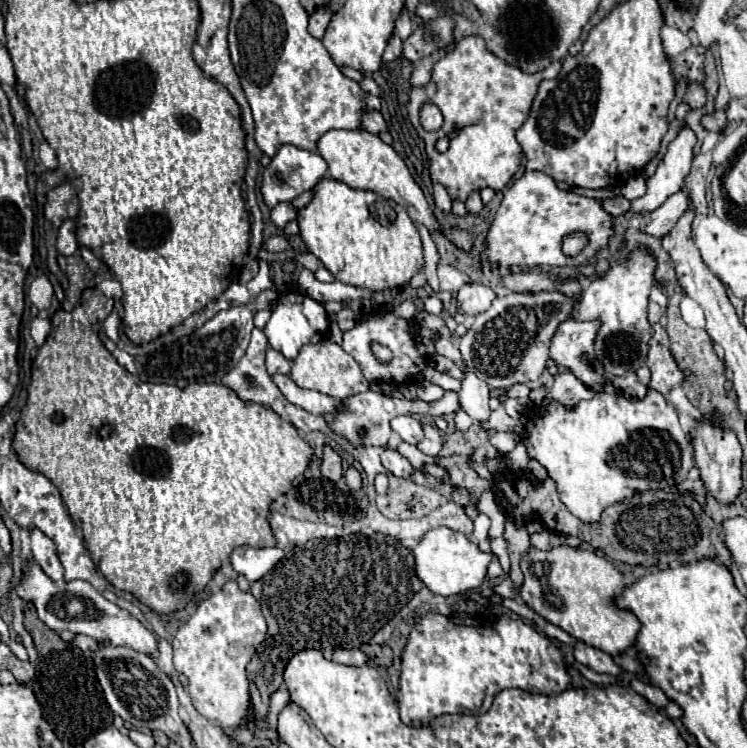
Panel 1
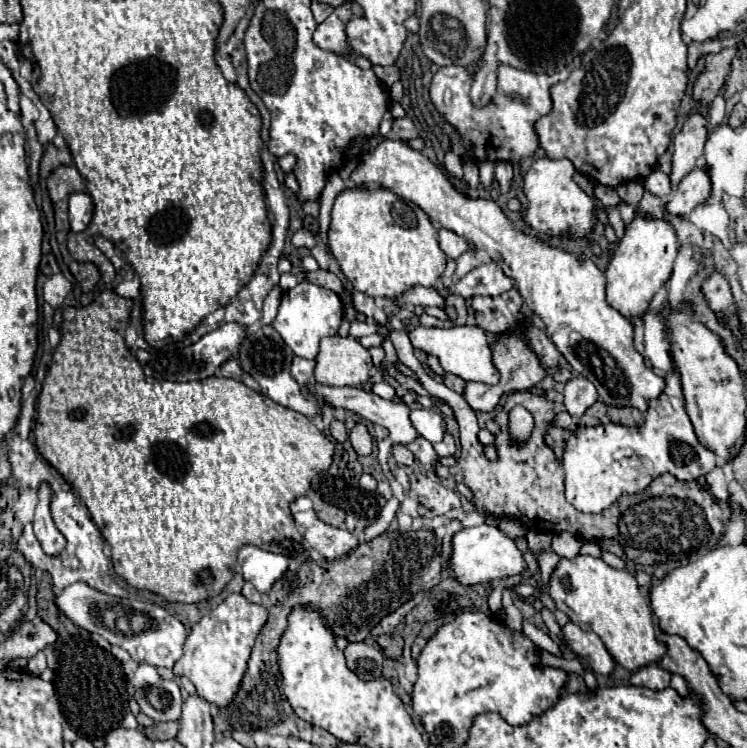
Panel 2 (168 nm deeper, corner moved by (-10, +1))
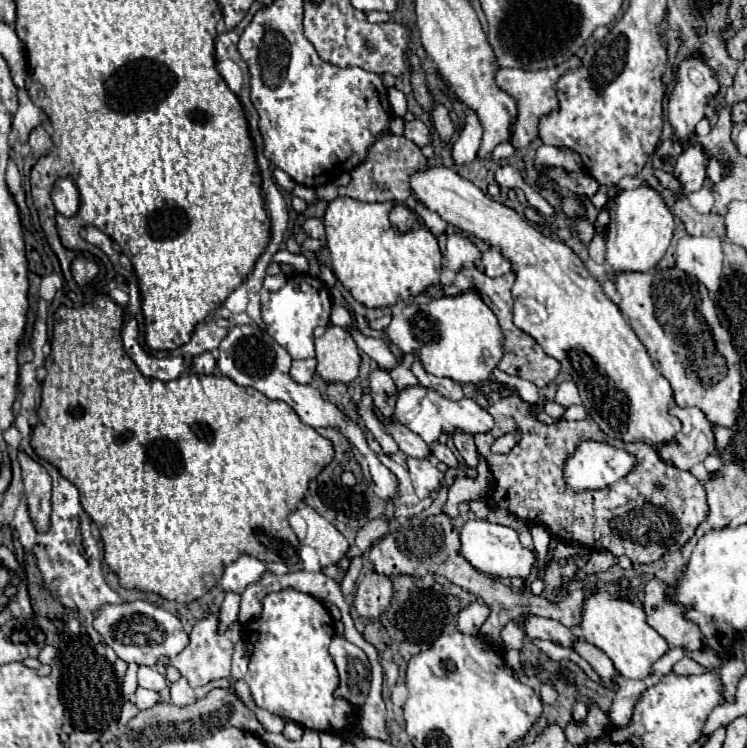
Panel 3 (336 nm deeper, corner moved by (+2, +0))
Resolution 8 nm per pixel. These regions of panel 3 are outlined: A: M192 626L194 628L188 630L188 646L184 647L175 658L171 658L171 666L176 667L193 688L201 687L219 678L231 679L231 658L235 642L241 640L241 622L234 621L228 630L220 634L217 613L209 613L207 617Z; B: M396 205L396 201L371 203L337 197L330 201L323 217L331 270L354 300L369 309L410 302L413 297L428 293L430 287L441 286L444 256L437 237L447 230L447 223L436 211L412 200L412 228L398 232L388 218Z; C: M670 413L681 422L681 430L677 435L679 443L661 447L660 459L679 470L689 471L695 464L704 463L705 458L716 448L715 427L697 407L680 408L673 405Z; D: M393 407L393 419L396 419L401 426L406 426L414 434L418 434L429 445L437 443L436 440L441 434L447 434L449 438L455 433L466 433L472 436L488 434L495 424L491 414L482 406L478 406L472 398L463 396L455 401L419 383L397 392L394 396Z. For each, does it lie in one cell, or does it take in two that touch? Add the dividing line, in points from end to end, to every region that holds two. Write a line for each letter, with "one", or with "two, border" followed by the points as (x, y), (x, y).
A: one
B: two, border (414, 210), (424, 224), (436, 237)
C: one
D: one

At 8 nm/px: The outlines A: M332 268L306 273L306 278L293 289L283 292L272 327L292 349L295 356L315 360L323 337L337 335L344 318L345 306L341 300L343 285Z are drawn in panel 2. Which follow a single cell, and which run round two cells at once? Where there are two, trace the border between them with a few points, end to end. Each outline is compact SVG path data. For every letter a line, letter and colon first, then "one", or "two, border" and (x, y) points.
A: two, border (304, 280), (311, 281), (324, 288), (329, 288), (339, 295)

